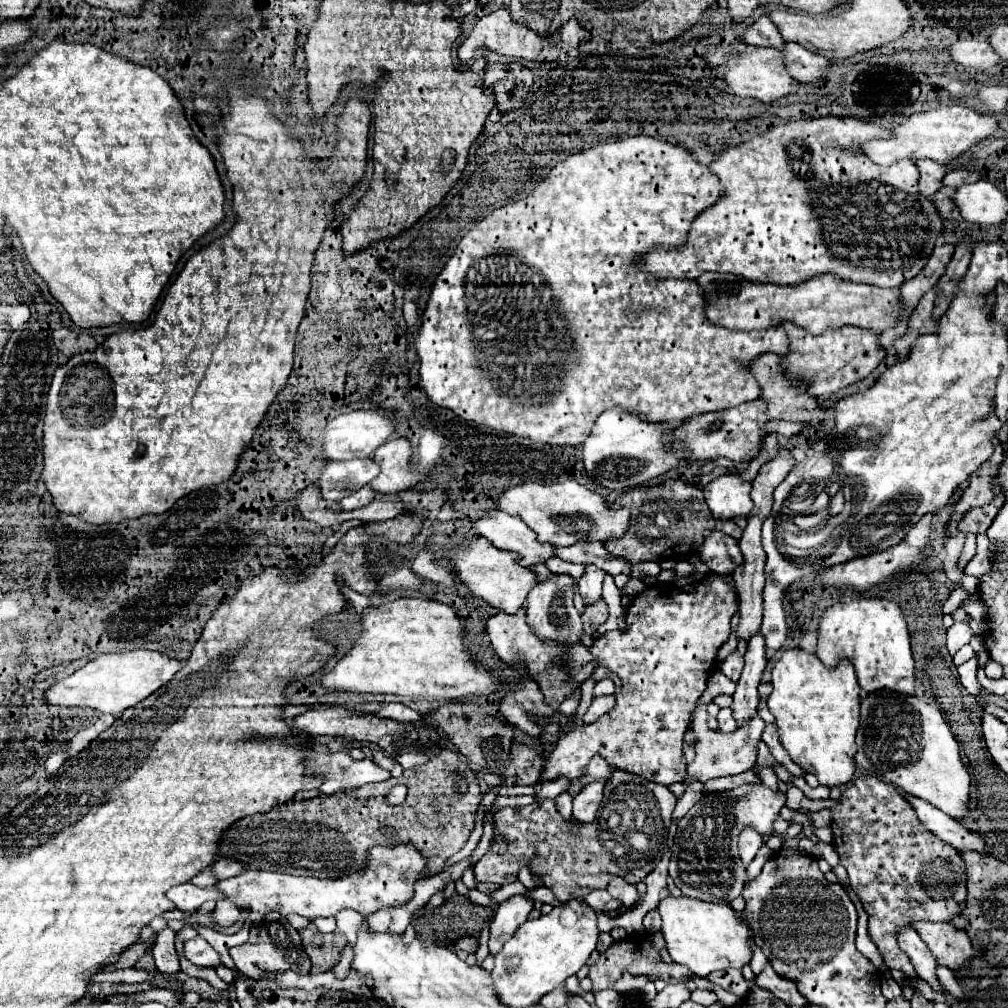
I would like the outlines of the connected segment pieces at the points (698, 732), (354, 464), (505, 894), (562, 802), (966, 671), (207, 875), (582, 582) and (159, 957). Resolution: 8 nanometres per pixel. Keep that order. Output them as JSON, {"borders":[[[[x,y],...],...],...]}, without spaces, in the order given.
{"borders":[[[[697,705],[693,719],[691,719],[691,731],[695,733],[695,761],[687,767],[691,775],[695,775],[699,781],[707,781],[713,777],[723,777],[723,775],[737,775],[747,769],[751,769],[757,761],[757,743],[761,739],[761,731],[765,727],[765,721],[759,715],[753,715],[739,731],[733,733],[719,733],[711,731],[707,727],[707,705]]],[[[371,459],[331,461],[321,471],[317,485],[321,487],[323,499],[339,501],[351,495],[353,491],[365,487],[377,475],[379,475],[379,467]]],[[[512,882],[502,885],[497,891],[491,893],[491,897],[496,901],[498,906],[504,900],[516,895],[524,894],[528,889],[521,882]]],[[[567,792],[561,794],[556,799],[554,799],[556,807],[560,814],[566,821],[570,821],[572,817],[572,804],[573,797]]],[[[975,655],[972,659],[959,666],[957,671],[962,685],[976,698],[982,707],[985,707],[986,703],[983,699],[979,699],[979,691],[982,687],[977,679],[977,665],[977,655]]],[[[205,870],[196,875],[189,882],[195,886],[205,888],[215,885],[218,881],[219,879],[217,879],[210,871]]],[[[585,563],[585,573],[577,579],[577,591],[581,593],[585,605],[591,605],[601,597],[601,585],[605,575],[607,573],[599,567],[593,567],[593,563]]],[[[163,929],[155,935],[155,945],[153,945],[153,959],[155,965],[161,973],[175,975],[181,971],[179,967],[179,957],[175,953],[175,931],[173,929]]]]}

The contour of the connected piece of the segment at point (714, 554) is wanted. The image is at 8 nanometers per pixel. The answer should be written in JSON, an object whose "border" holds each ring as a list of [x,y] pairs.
{"border":[[[711,531],[711,535],[705,537],[697,553],[699,559],[709,567],[709,571],[717,575],[733,573],[743,563],[739,543],[721,531]]]}

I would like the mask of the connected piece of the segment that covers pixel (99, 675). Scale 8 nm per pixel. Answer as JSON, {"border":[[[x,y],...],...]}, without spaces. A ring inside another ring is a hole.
{"border":[[[135,649],[127,653],[103,653],[87,661],[69,677],[59,679],[51,687],[47,687],[43,691],[43,699],[59,707],[81,705],[81,707],[97,709],[101,713],[119,715],[123,709],[133,707],[135,703],[143,701],[147,695],[151,695],[159,687],[167,685],[179,669],[181,669],[179,661],[169,659],[167,655],[161,655],[159,651]]]}

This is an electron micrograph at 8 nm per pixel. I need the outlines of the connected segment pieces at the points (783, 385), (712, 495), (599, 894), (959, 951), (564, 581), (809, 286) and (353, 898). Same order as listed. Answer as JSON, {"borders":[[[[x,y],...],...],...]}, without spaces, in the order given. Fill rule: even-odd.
{"borders":[[[[775,353],[759,355],[757,359],[753,359],[749,363],[749,371],[761,387],[761,399],[767,403],[767,415],[769,417],[783,419],[783,421],[803,421],[803,423],[809,423],[813,427],[817,427],[821,423],[823,413],[817,405],[817,399],[811,397],[801,387],[791,387],[791,383],[785,381],[785,377],[781,375],[781,367],[779,367],[779,355],[775,355]]],[[[729,467],[727,473],[719,475],[719,479],[711,481],[703,493],[705,501],[711,509],[713,519],[735,519],[735,517],[747,517],[753,509],[753,501],[749,499],[751,483],[745,481],[737,469]]],[[[591,891],[583,901],[585,901],[587,907],[593,907],[595,911],[601,911],[601,913],[615,911],[615,909],[621,907],[621,901],[613,899],[607,891]]],[[[913,923],[915,931],[927,943],[927,947],[935,953],[937,963],[953,969],[959,977],[969,975],[963,965],[973,957],[973,947],[963,929],[953,927],[953,923]]],[[[553,573],[547,581],[539,581],[533,591],[529,591],[527,597],[527,623],[537,631],[543,639],[553,639],[563,645],[571,645],[581,639],[583,627],[577,609],[573,607],[573,591],[575,591],[575,579],[571,575],[559,575]]],[[[703,273],[697,283],[705,293],[707,321],[735,331],[767,329],[779,321],[791,321],[813,335],[843,325],[857,325],[881,333],[893,327],[899,315],[899,289],[841,281],[835,275],[815,275],[799,285],[761,285],[733,273]]],[[[397,845],[397,847],[373,847],[367,851],[367,865],[363,871],[341,877],[341,879],[317,879],[317,877],[293,877],[293,875],[283,875],[283,873],[271,873],[271,871],[245,871],[237,877],[223,879],[215,885],[217,891],[223,893],[223,899],[231,901],[237,905],[239,911],[247,909],[247,919],[245,923],[255,927],[269,911],[277,911],[283,917],[297,913],[297,915],[317,915],[317,917],[329,917],[337,915],[341,909],[353,909],[363,915],[371,915],[381,907],[387,905],[401,905],[407,903],[413,895],[413,883],[421,877],[421,871],[425,867],[425,857],[413,847],[413,845]]]]}

